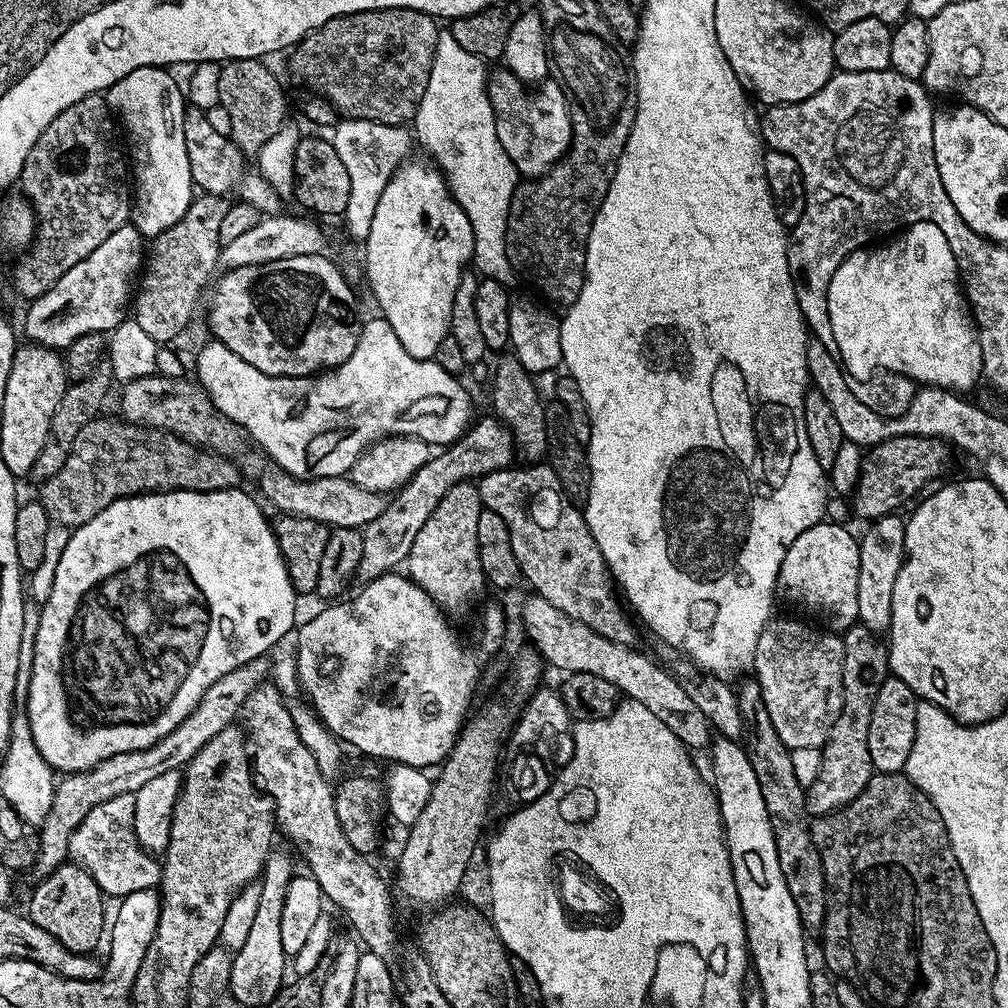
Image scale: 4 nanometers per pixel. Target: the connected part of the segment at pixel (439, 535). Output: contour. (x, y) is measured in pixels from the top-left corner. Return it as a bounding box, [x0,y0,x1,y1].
[406,483,486,617]

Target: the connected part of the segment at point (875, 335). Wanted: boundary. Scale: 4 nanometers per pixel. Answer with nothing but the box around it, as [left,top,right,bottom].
[828,220,984,394]

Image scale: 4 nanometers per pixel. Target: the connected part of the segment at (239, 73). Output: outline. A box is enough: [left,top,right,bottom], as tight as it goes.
[218,58,289,154]

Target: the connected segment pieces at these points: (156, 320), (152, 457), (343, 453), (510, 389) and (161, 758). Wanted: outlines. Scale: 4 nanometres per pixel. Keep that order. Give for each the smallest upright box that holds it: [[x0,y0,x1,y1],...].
[[134,195,228,346],[38,418,233,530],[195,318,474,480],[491,354,550,461],[35,656,269,874]]

